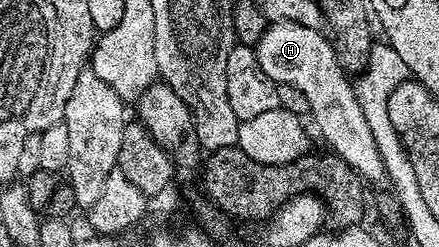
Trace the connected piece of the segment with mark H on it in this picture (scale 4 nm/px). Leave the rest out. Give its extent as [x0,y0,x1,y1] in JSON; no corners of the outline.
[256,21,387,185]

